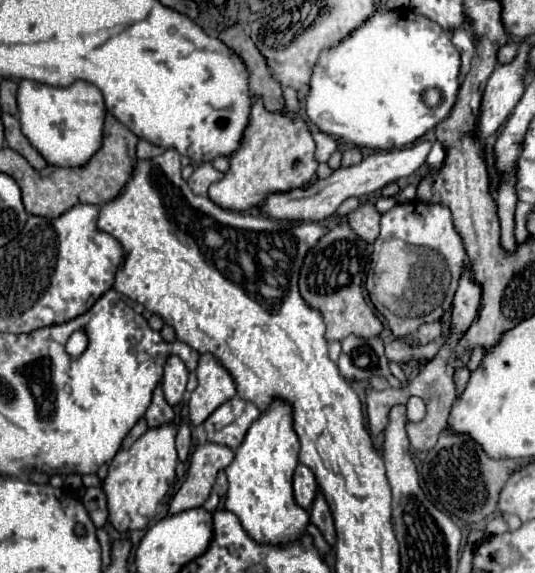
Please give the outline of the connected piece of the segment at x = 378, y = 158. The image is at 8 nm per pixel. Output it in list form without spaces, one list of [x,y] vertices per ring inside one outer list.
[[[419,142],[413,148],[375,152],[355,166],[335,170],[329,178],[315,180],[307,186],[301,186],[299,190],[287,190],[287,194],[271,194],[271,198],[267,198],[267,206],[263,206],[261,212],[267,214],[269,218],[281,220],[281,222],[301,222],[301,220],[303,222],[319,222],[319,220],[325,220],[339,208],[339,204],[343,200],[347,200],[351,196],[359,198],[359,196],[371,194],[371,192],[381,190],[383,186],[387,186],[391,182],[397,182],[399,178],[413,174],[427,160],[429,150],[431,150],[429,142]]]

